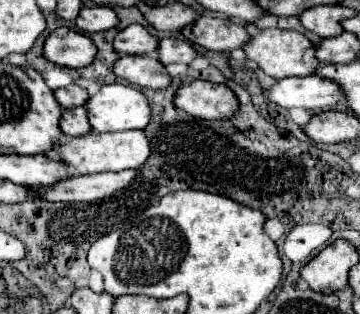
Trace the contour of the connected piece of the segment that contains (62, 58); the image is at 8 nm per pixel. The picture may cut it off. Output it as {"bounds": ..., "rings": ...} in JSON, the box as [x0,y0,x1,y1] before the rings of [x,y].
{"bounds":[44,26,94,68],"rings":[[[66,26],[56,28],[44,42],[44,58],[58,66],[70,64],[68,68],[82,68],[88,66],[94,60],[94,56],[94,42],[88,36]]]}

